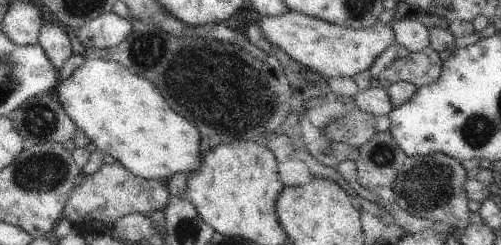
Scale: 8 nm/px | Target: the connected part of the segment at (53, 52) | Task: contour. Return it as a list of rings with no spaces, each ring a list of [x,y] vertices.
[[[57,22],[43,24],[38,43],[46,52],[48,60],[54,64],[56,72],[60,72],[64,63],[73,55],[71,33]]]

